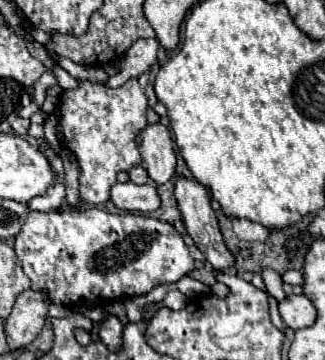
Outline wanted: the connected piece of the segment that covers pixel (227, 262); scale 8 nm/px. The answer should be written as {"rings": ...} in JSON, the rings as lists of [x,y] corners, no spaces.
{"rings":[[[180,176],[176,180],[174,196],[178,200],[178,208],[182,212],[182,220],[184,220],[186,232],[196,242],[196,246],[204,254],[204,258],[214,266],[216,272],[226,272],[228,268],[232,268],[234,266],[234,256],[232,256],[232,252],[228,250],[228,246],[226,246],[226,242],[222,238],[216,214],[214,214],[214,210],[210,206],[210,188],[200,184],[198,180],[190,180],[186,176]]]}

